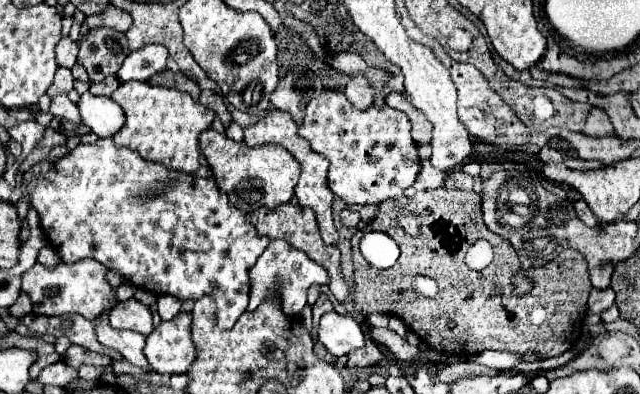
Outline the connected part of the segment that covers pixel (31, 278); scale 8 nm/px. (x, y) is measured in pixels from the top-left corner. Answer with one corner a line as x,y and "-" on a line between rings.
83,259
73,265
59,263
53,269
45,267
41,263
35,263
29,271
23,273
21,291
25,291
29,295
29,299
33,303
33,313
37,313
37,315
53,317
53,315
79,313
93,321
105,309
113,307
115,289
105,281
105,273
107,273
107,269
95,259

